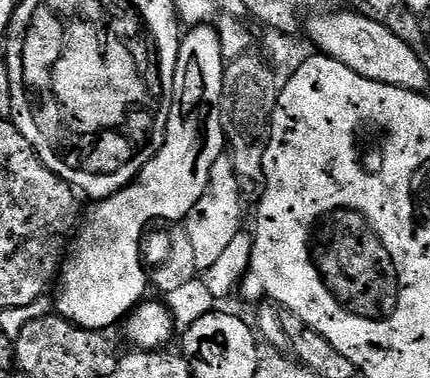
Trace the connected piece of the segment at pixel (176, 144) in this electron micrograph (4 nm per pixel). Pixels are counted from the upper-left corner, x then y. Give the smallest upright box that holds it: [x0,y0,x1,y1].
[57,33,225,331]

